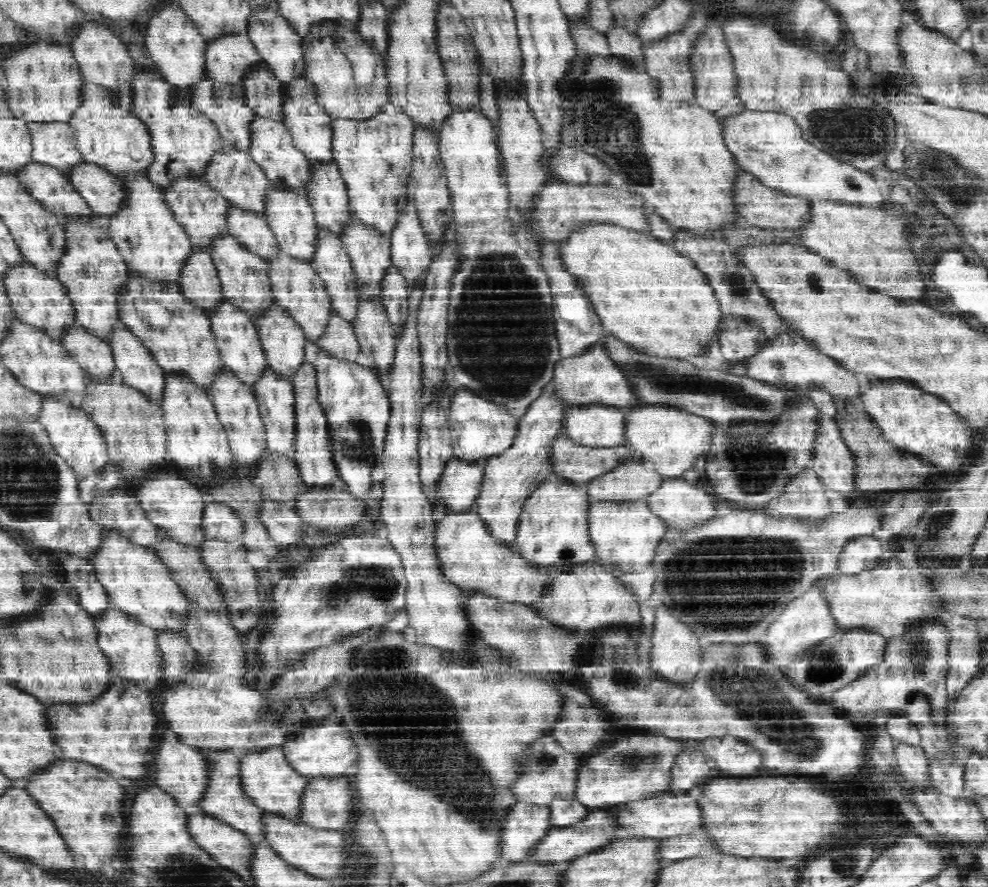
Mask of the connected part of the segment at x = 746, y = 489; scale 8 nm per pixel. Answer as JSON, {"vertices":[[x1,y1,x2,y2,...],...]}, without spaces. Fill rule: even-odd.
{"vertices":[[808,397,790,408,778,426,770,430,763,426,734,425,730,430,715,430,714,446,705,455,707,476,720,500,730,500,740,508,764,508,764,504,786,490,788,482,810,466,820,429,816,423,818,410],[756,494,756,496,750,496]]}

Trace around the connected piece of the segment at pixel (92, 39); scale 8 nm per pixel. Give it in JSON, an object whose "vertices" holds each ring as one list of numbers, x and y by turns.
{"vertices":[[88,26,72,46,74,56,80,63,80,70,86,83,101,86,110,97,112,104,130,111,134,103,134,78,136,64,128,46,114,36,106,26]]}

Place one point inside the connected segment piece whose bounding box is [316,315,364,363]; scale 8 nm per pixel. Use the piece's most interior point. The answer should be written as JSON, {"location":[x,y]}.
{"location":[341,341]}

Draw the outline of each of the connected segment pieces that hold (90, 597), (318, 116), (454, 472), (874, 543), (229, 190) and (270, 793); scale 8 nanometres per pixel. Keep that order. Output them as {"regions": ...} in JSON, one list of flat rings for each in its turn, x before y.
{"regions":[[[71,557,66,560,68,582,77,587,80,603,91,615,100,616,110,610,110,595,98,581,92,562]],[[307,78,286,84,286,116,284,116,283,123,290,129,294,137,294,145,312,162,319,166,337,164,336,157,334,157,334,131,332,130,332,122,335,118,324,107,317,104,315,89,313,83]],[[454,457,444,470,440,493,446,499,446,505,452,507,452,513,469,511,482,494,486,467,481,460,467,461]],[[860,536,850,540,842,550,837,570,844,574,858,574,866,568,874,568,882,554,886,552,886,544,882,538,876,536]],[[226,147,214,156,208,165,208,172,204,180,217,190,230,203,231,208,252,213,265,214,266,204,272,192,273,184,266,171,251,157,249,151,242,151]],[[282,747,243,756,243,782,249,798,268,813,292,822,302,821,303,799,311,786,311,777,301,774,286,757]]]}

